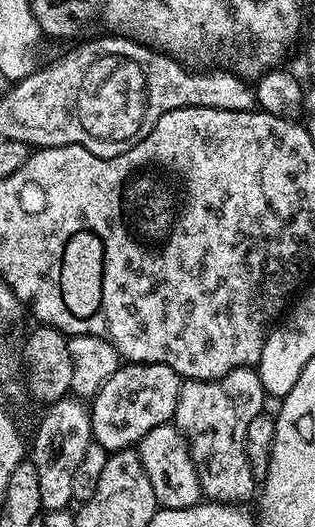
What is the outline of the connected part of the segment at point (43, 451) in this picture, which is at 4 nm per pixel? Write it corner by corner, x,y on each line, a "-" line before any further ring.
72,396
51,403
45,410
48,411
36,430
36,439
30,442
30,460
38,468
44,510
68,510
74,502
74,472
78,472
78,464
82,464
82,456
86,456
86,448
94,440
92,416
89,407

